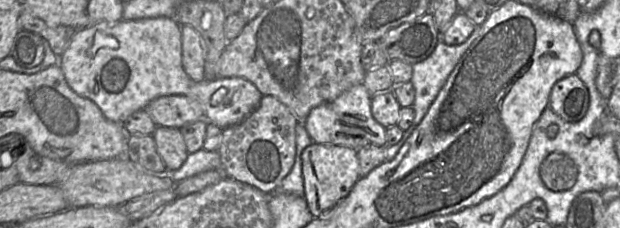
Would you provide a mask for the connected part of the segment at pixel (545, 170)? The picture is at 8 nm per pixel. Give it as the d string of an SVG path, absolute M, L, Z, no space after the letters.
M551 153L541 163L540 177L549 190L562 192L575 185L578 169L568 155Z

